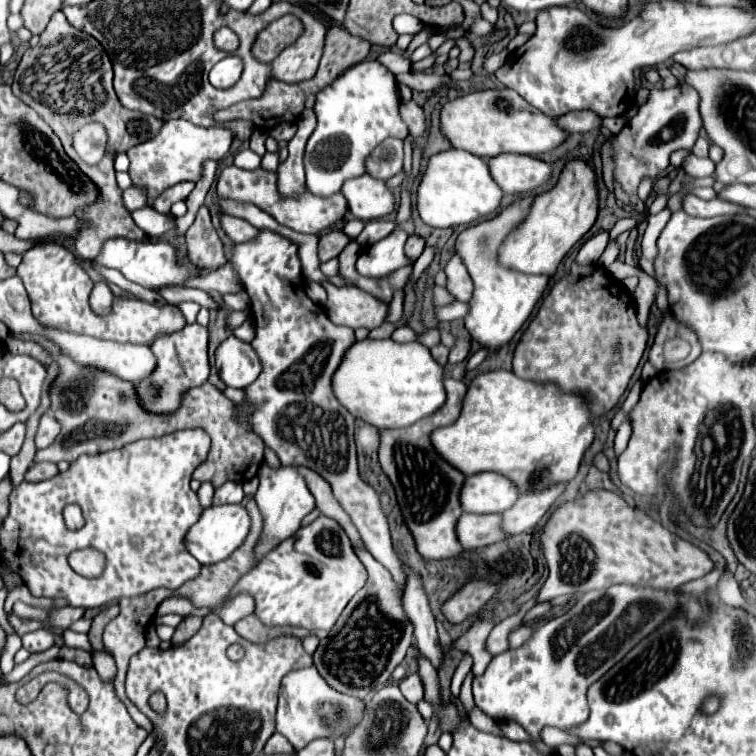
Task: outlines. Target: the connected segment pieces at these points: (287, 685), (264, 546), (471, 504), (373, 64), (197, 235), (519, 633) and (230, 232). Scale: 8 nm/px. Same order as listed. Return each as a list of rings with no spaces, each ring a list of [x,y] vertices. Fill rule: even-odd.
[[[314,666],[298,668],[296,672],[288,672],[282,680],[276,712],[276,730],[284,734],[296,750],[300,750],[316,738],[336,740],[338,736],[348,736],[360,722],[362,712],[364,702],[360,698],[340,694],[330,688],[326,680],[318,676]]]
[[[262,464],[258,478],[260,478],[260,488],[258,488],[254,500],[256,500],[262,520],[264,520],[260,540],[256,542],[256,560],[260,562],[282,540],[286,540],[298,532],[304,516],[314,510],[314,496],[310,494],[308,486],[304,484],[304,478],[296,472],[294,466],[282,466],[278,470],[272,470],[266,464]]]
[[[496,472],[466,476],[460,490],[462,510],[470,514],[500,514],[504,508],[510,508],[516,498],[516,486]]]
[[[364,60],[324,86],[316,94],[314,104],[318,126],[308,138],[304,152],[308,190],[322,198],[336,194],[346,180],[364,174],[364,160],[380,142],[386,138],[406,138],[408,126],[400,118],[398,106],[396,78],[376,60]]]
[[[202,206],[198,210],[198,216],[194,224],[186,232],[186,250],[188,258],[206,270],[218,270],[226,264],[226,254],[222,248],[222,242],[218,238],[218,232],[214,230],[210,222],[208,210]]]
[[[522,626],[522,628],[514,630],[514,632],[510,634],[510,648],[518,648],[518,646],[522,646],[532,634],[534,634],[534,628],[530,628],[530,626]]]
[[[220,214],[220,226],[234,244],[248,242],[258,234],[258,228],[254,228],[250,222],[236,218],[236,216],[230,216],[230,214]]]

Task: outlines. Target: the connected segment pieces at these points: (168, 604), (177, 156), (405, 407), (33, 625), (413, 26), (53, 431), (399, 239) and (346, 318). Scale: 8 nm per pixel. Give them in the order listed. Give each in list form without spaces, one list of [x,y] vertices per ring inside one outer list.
[[[172,597],[164,600],[157,610],[156,616],[163,616],[168,613],[177,613],[182,617],[188,615],[206,616],[212,608],[195,608],[189,600],[180,597]]]
[[[168,120],[158,136],[128,150],[128,174],[132,178],[132,184],[146,192],[146,206],[152,206],[166,188],[184,180],[200,180],[204,162],[220,160],[228,153],[232,141],[231,131],[224,126],[204,128],[192,122],[188,124],[186,120]]]
[[[392,338],[356,340],[332,376],[332,392],[354,418],[378,430],[406,428],[434,414],[446,402],[442,366],[432,358],[430,350],[420,342],[400,344]]]
[[[10,614],[8,616],[8,620],[10,620],[10,624],[16,628],[16,632],[22,636],[22,634],[26,634],[26,632],[32,632],[32,630],[38,630],[38,628],[44,628],[40,622],[34,622],[34,620],[22,620],[22,618],[18,618],[16,614]]]
[[[408,14],[397,15],[393,19],[393,27],[399,35],[402,34],[416,34],[419,32],[423,25],[415,17]]]
[[[44,414],[40,418],[40,424],[38,424],[38,432],[36,432],[36,448],[46,448],[52,444],[52,440],[58,436],[60,432],[60,424],[50,416],[50,414]]]
[[[396,228],[390,236],[368,246],[356,262],[356,272],[368,278],[386,278],[394,270],[408,266],[410,262],[408,262],[408,256],[404,254],[406,238],[408,234]]]
[[[324,284],[328,292],[326,314],[332,322],[350,328],[378,328],[388,316],[388,304],[352,286]]]

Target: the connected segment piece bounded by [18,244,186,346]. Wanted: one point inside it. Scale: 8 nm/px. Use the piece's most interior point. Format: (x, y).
(59, 291)

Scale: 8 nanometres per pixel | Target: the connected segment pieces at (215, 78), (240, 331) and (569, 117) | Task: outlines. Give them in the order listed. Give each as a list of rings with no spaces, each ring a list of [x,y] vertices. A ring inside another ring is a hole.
[[[228,54],[224,60],[220,60],[212,68],[210,82],[216,88],[230,88],[230,86],[234,86],[240,80],[242,70],[244,70],[242,58],[240,56],[234,56],[234,54]]]
[[[246,320],[240,328],[234,330],[234,336],[240,338],[240,340],[244,340],[244,342],[250,342],[250,340],[254,338],[254,334],[256,334],[256,332],[254,332],[254,326],[252,326],[250,320]]]
[[[568,112],[566,116],[556,118],[556,126],[568,134],[584,134],[594,128],[600,128],[600,118],[594,112]]]

